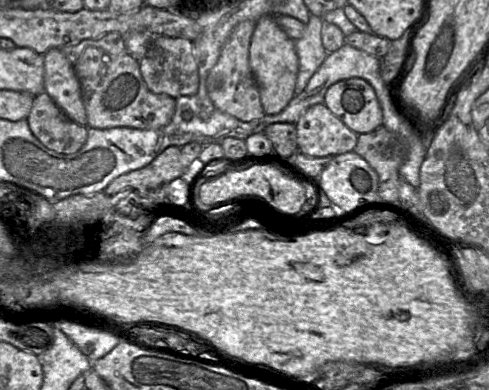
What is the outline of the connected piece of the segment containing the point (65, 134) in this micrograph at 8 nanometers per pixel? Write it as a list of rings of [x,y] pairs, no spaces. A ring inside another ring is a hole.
[[[45,91],[34,96],[26,120],[32,134],[56,153],[74,154],[87,140],[89,127],[69,119]]]

